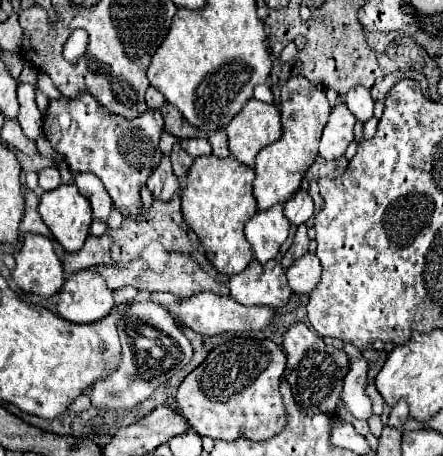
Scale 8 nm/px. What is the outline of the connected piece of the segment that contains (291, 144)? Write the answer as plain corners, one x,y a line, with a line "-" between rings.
291,76
281,90
281,122
283,134
277,142
265,146
257,154
255,166
255,182
253,182
253,196
257,200
259,210
267,210
273,204
285,204
299,188
305,170
317,158
317,146
321,132
329,120
331,106
325,96
325,88
311,84
303,76

